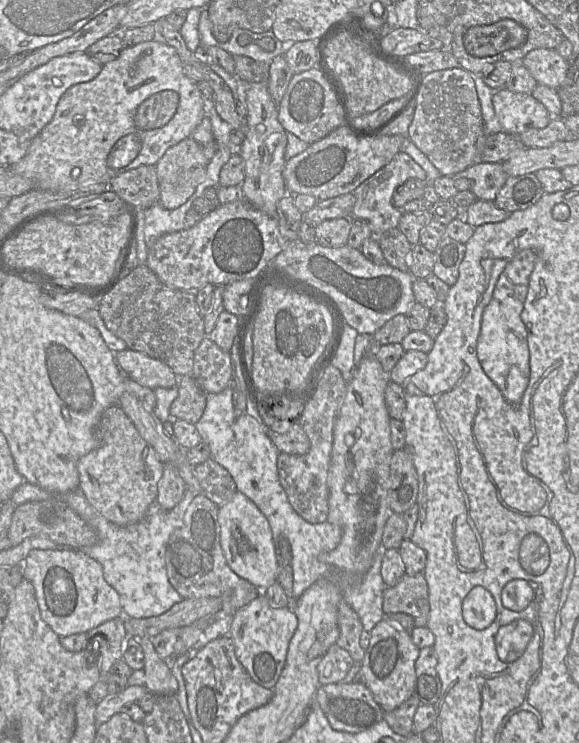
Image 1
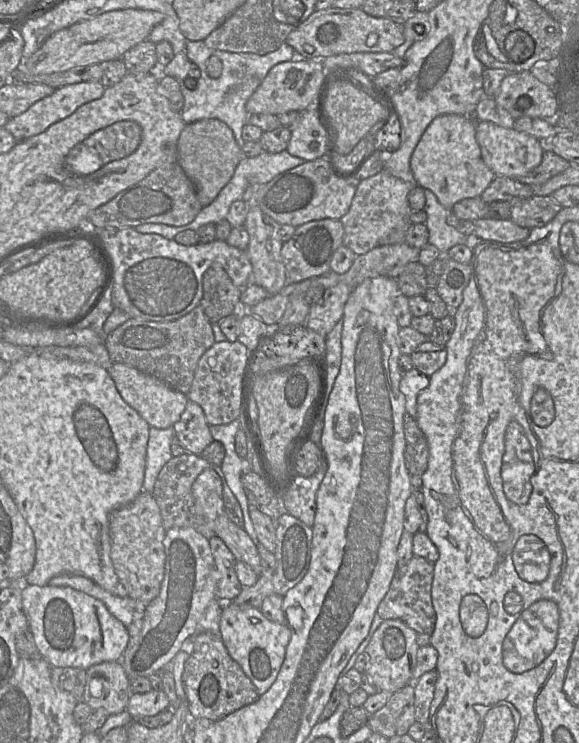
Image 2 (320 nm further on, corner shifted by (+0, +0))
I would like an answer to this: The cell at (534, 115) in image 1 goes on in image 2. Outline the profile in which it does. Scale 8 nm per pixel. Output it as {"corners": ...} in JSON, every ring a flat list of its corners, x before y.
{"corners":[[476,121,476,140,483,161,496,176,514,179,525,176,541,163,545,152,545,144,528,133,504,128,488,121]]}

